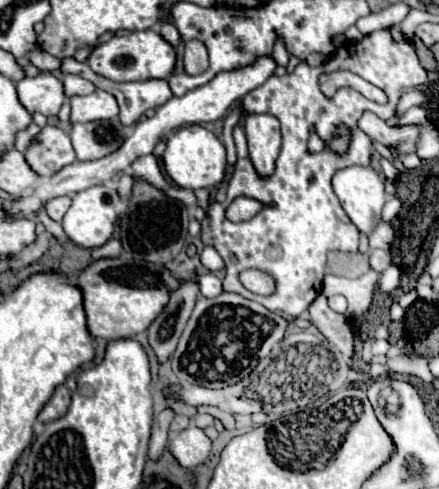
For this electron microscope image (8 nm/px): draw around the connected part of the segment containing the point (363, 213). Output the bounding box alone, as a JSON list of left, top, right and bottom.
[333,166,383,236]

